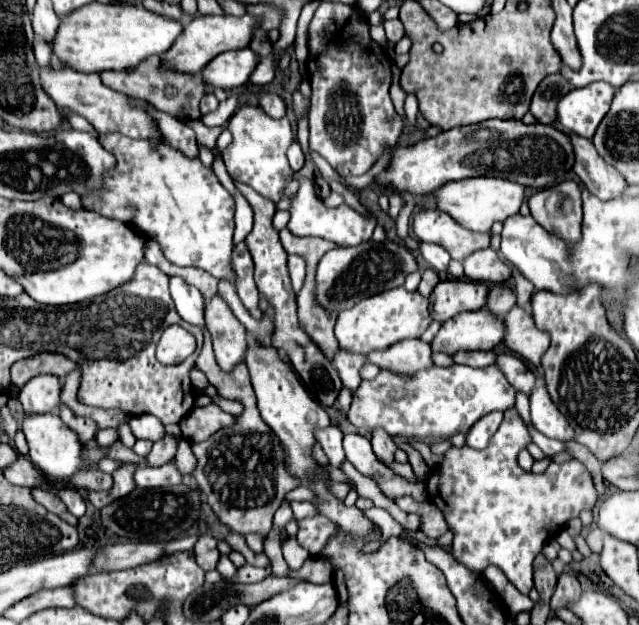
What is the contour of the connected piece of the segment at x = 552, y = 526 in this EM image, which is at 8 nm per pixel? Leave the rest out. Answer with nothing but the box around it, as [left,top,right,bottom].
[426,408,596,594]

